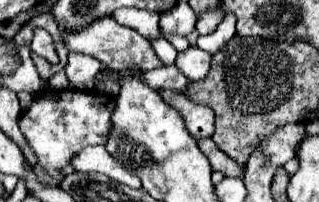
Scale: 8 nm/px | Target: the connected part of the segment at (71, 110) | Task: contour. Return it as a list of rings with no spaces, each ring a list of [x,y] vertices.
[[[41,91],[41,97],[37,97],[19,119],[21,133],[39,159],[39,163],[35,165],[39,181],[57,185],[63,179],[59,169],[69,165],[73,155],[77,155],[87,145],[103,145],[107,141],[107,135],[111,133],[111,115],[115,107],[115,99],[103,93]]]

